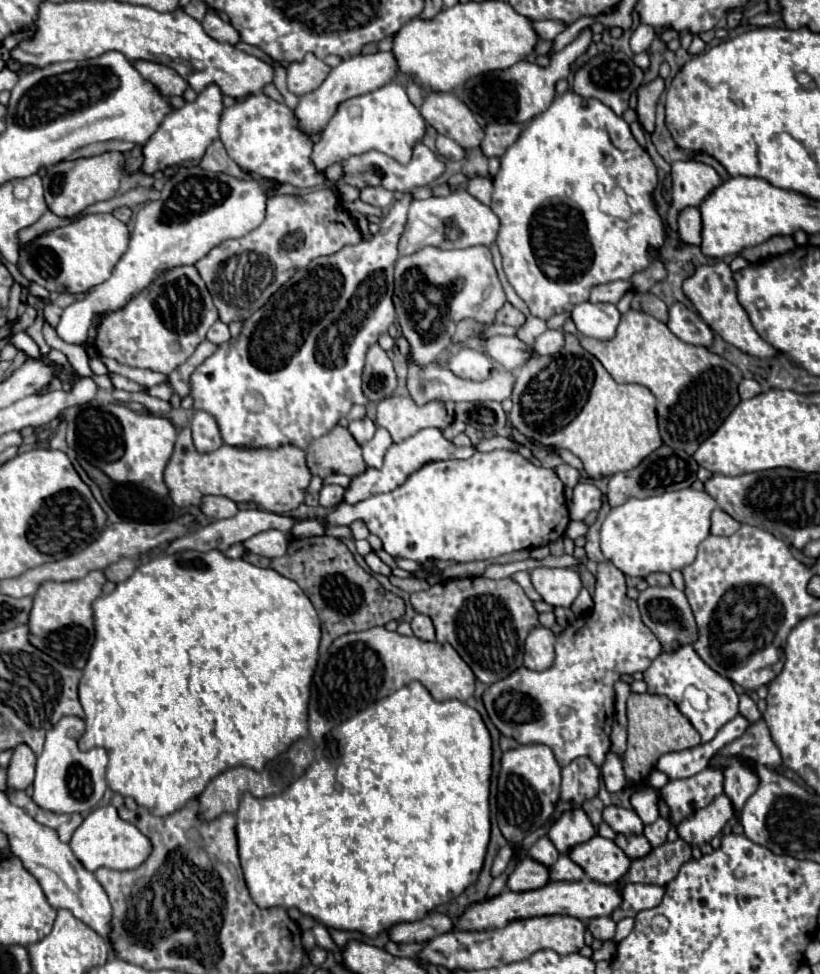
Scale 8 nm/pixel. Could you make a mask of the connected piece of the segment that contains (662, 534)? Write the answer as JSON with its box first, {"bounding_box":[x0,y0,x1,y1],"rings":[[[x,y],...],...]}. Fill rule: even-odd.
{"bounding_box":[601,489,717,577],"rings":[[[681,489],[647,499],[629,499],[609,511],[601,525],[601,551],[621,573],[645,577],[649,573],[671,573],[693,563],[697,545],[709,535],[709,515],[717,507],[705,491]]]}

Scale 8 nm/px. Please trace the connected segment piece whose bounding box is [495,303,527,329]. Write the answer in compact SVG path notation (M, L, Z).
M505 303L503 305L503 311L499 311L497 313L497 323L505 323L505 325L513 325L513 327L523 327L525 325L525 315L519 311L519 309L515 309L511 303Z

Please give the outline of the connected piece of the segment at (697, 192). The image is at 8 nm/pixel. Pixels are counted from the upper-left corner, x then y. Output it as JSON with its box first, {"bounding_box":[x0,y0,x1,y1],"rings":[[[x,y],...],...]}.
{"bounding_box":[665,161,721,231],"rings":[[[675,161],[671,165],[672,202],[665,219],[669,231],[676,231],[677,217],[681,209],[699,207],[717,185],[721,177],[711,165],[699,161]]]}

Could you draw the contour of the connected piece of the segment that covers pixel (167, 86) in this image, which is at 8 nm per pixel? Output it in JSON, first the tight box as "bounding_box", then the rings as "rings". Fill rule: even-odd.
{"bounding_box":[133,61,187,97],"rings":[[[135,61],[133,67],[135,67],[147,81],[151,81],[165,97],[183,95],[183,91],[187,89],[187,81],[185,81],[175,69],[169,69],[167,65],[153,63],[153,61]]]}

